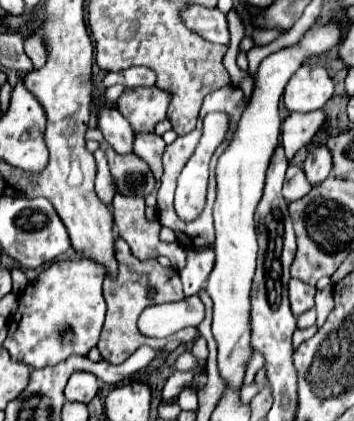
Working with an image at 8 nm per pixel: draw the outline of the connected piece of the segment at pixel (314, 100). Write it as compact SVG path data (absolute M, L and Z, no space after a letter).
M306 63L290 77L284 89L284 105L290 113L310 113L322 109L332 93L334 83L326 69L318 63Z

